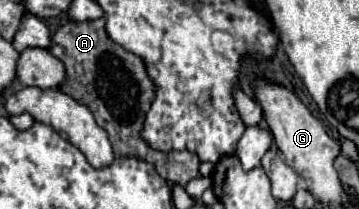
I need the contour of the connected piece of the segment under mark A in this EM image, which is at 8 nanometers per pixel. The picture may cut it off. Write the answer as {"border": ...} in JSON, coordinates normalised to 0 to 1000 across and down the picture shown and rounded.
{"border":[[[290,91],[240,110],[184,110],[150,158],[145,215],[156,225],[156,273],[178,301],[184,330],[184,378],[162,426],[256,531],[267,589],[295,617],[323,751],[362,742],[407,761],[412,780],[429,780],[435,818],[462,866],[507,895],[518,895],[524,866],[552,847],[557,770],[540,732],[529,722],[457,732],[423,713],[396,665],[396,598],[407,541],[418,531],[418,502],[435,474],[435,416],[418,359],[407,349],[401,282],[351,244],[295,167]]]}

